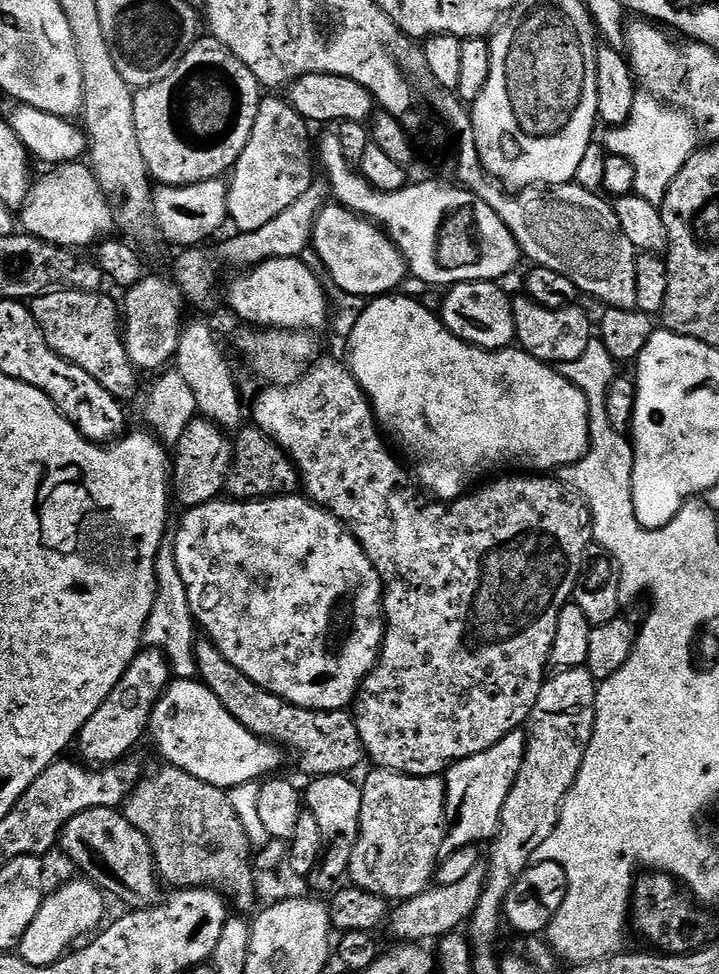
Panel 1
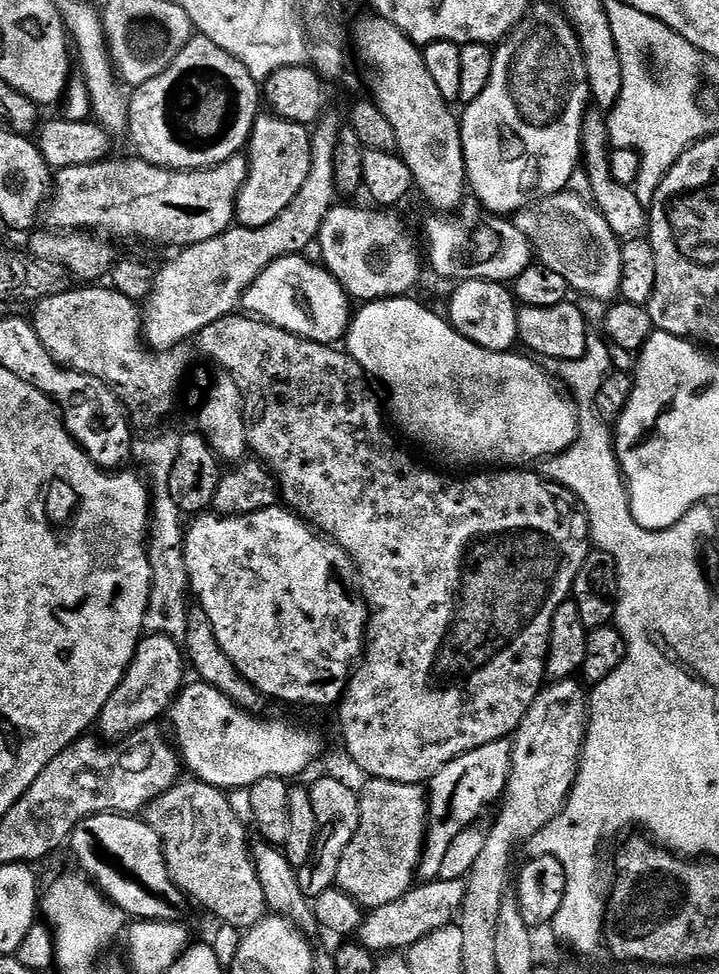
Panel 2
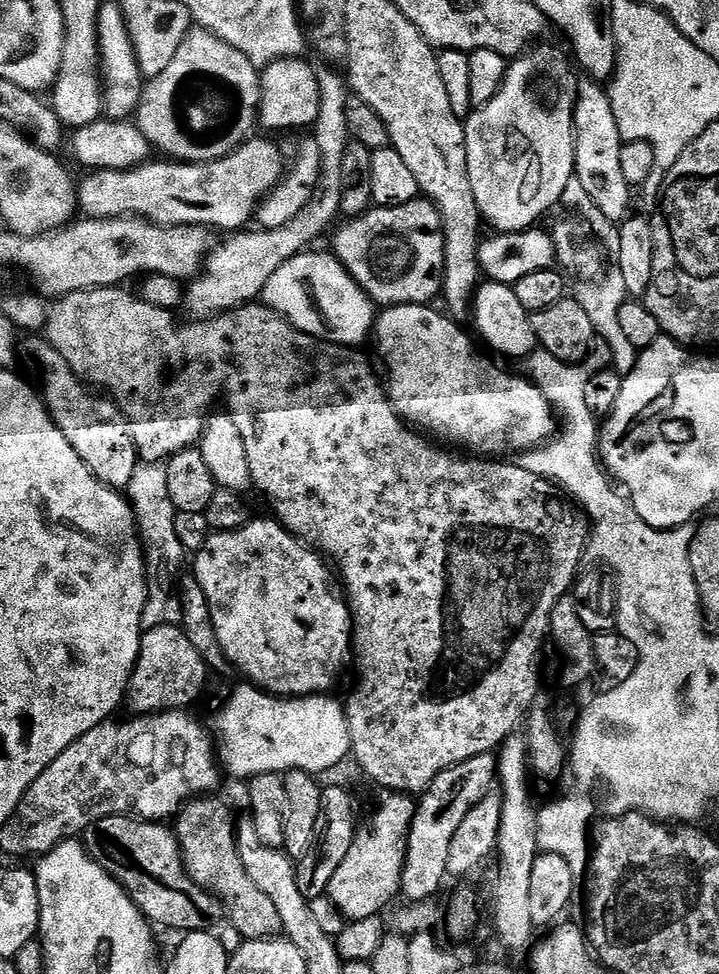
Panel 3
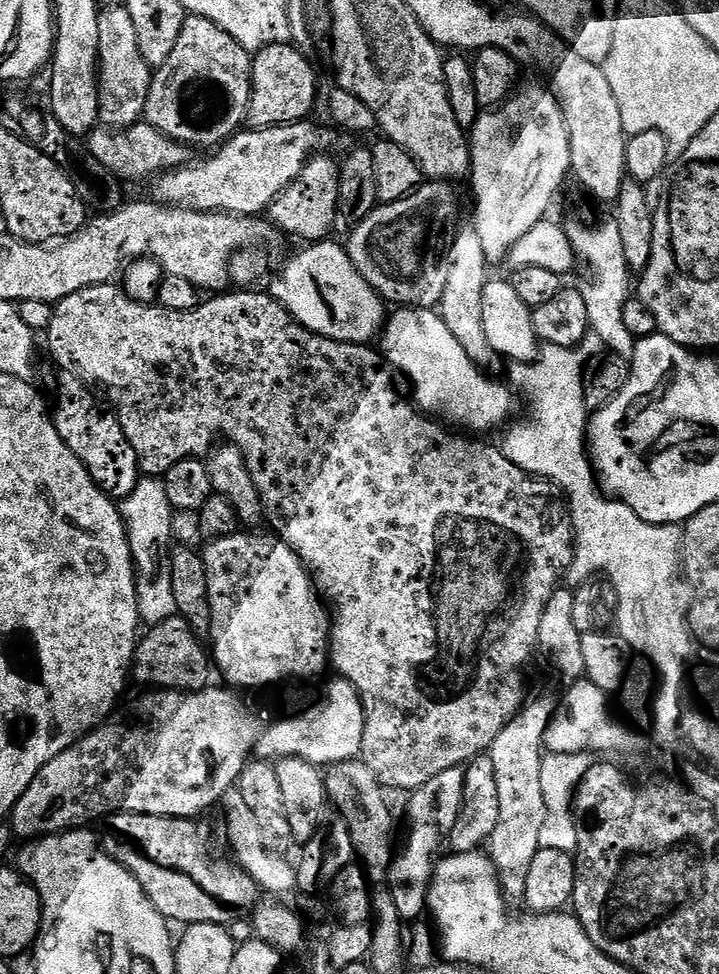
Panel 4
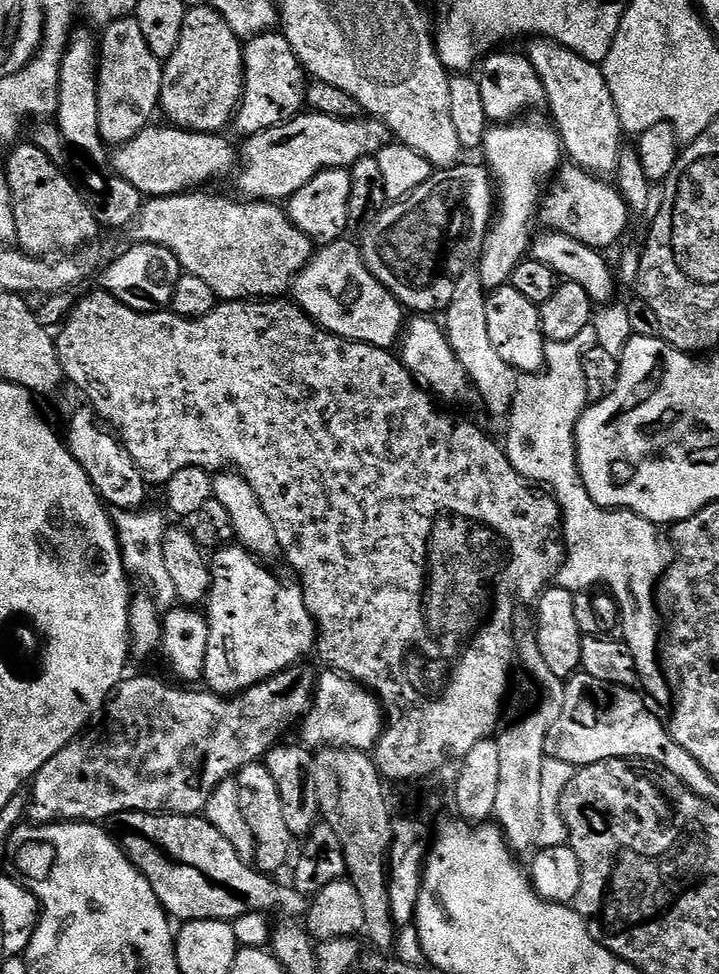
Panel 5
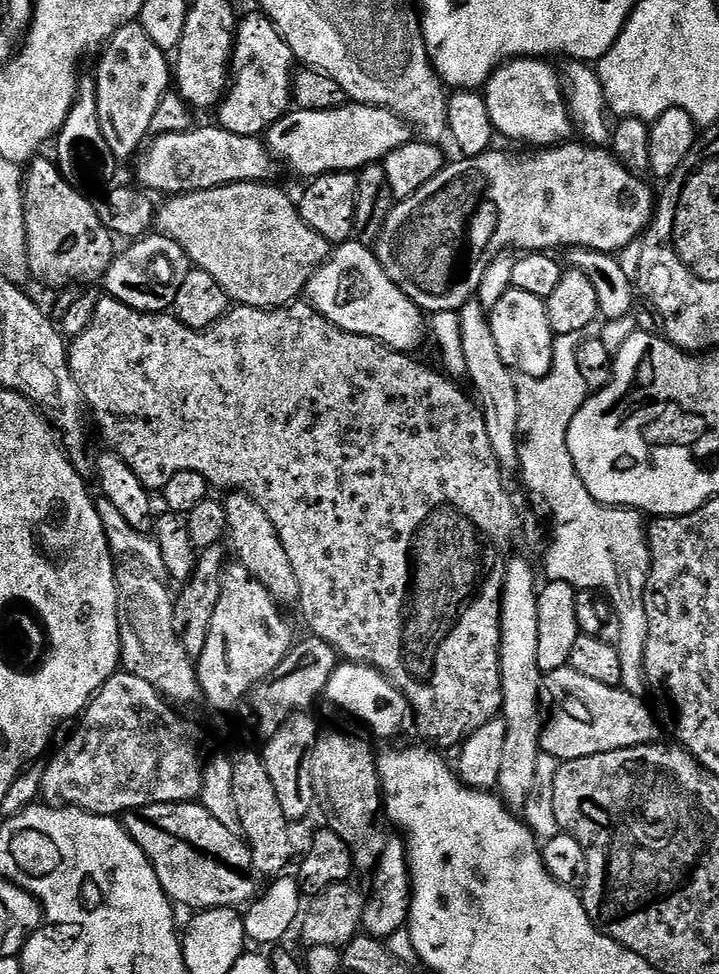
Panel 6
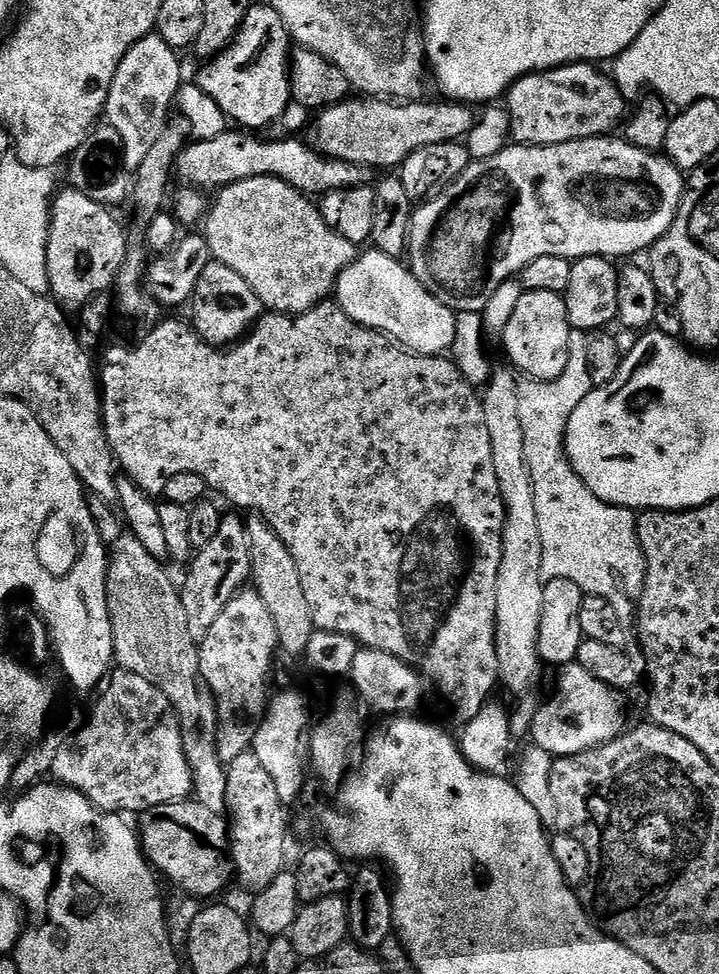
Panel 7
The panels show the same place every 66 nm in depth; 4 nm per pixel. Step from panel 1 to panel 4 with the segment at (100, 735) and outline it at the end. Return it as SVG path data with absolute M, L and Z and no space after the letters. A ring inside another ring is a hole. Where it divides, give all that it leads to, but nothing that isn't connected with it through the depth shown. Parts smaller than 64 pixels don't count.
M171 616L166 622L153 624L143 633L142 639L137 643L136 654L130 669L131 675L136 676L140 684L149 684L147 687L152 690L171 690L174 692L200 692L203 688L209 687L208 664L210 668L210 656L202 645L201 637L193 632L192 627L182 617Z

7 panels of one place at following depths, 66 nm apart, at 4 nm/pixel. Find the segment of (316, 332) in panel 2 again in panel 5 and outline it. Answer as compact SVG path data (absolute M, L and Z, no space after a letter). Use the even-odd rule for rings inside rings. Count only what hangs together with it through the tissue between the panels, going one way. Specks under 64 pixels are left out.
M347 239L338 240L334 244L323 245L313 255L309 264L296 275L294 281L295 303L303 310L309 319L316 321L321 328L341 336L347 340L361 340L364 344L373 344L379 348L391 349L392 343L399 341L402 329L406 324L406 312L399 299L383 283L381 277L368 269L364 262L361 249L348 244Z

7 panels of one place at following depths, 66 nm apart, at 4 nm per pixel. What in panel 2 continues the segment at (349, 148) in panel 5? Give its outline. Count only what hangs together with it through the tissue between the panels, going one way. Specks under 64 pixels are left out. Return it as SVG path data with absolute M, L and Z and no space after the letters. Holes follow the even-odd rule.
M243 155L232 156L212 168L195 170L159 168L139 158L112 159L105 158L98 164L61 168L55 173L42 212L43 219L48 219L49 229L87 230L93 234L107 234L109 237L137 236L152 244L173 244L173 249L179 250L189 244L206 242L233 227L236 220L236 196L248 176L248 162Z

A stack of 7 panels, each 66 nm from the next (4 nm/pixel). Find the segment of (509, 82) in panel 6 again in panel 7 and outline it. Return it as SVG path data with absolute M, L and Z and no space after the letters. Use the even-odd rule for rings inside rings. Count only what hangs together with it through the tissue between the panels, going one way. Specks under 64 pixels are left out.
M585 62L582 64L565 64L563 68L552 68L549 72L531 72L528 76L523 76L521 80L515 80L511 88L506 93L506 111L508 114L508 121L512 123L511 139L517 144L534 144L543 146L546 144L561 144L562 142L574 142L575 140L588 140L591 136L606 136L613 130L612 127L616 123L619 125L625 119L626 111L624 112L624 104L626 104L626 97L618 90L616 81L612 79L611 75L599 72L599 67L593 66L591 63Z

